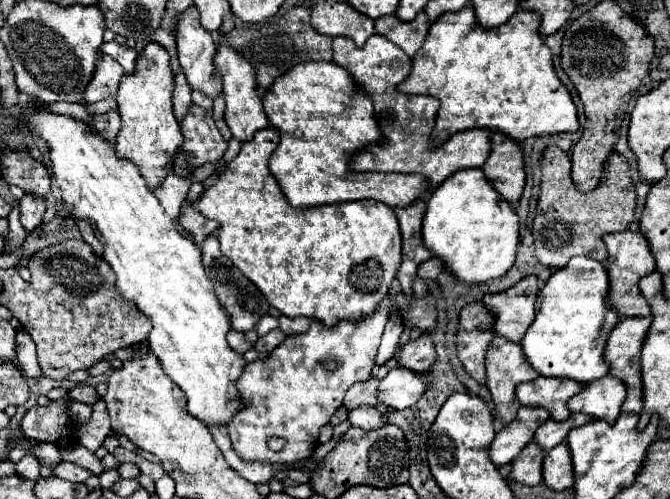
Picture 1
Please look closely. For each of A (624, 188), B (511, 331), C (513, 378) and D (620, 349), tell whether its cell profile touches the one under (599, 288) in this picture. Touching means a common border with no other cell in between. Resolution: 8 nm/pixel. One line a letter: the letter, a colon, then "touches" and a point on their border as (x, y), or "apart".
A: touches (579, 255)
B: touches (534, 314)
C: touches (527, 362)
D: touches (605, 344)

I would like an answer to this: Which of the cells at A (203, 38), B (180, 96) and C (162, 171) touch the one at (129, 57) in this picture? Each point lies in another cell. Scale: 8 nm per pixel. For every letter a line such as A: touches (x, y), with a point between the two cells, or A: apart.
A: apart
B: apart
C: touches (134, 66)

